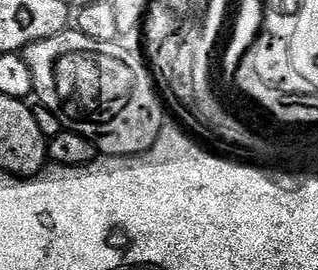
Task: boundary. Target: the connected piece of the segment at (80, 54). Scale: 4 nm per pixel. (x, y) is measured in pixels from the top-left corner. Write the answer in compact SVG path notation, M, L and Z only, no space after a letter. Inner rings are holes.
M68 29L53 37L45 37L45 41L30 43L22 52L22 57L29 65L29 73L33 73L34 98L39 99L42 106L53 109L66 130L88 139L100 156L142 155L150 151L163 134L165 124L163 107L159 104L160 92L142 54L126 55L118 46L98 43L93 41L93 37L85 37L85 33L78 29Z

